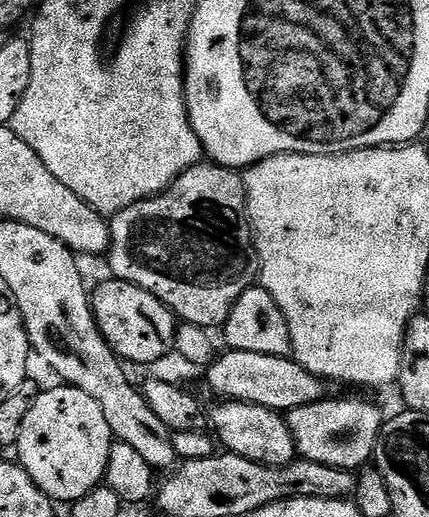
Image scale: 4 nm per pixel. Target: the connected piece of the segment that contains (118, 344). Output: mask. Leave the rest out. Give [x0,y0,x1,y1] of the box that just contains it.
[90,280,178,366]

